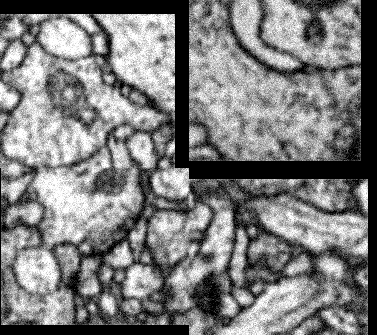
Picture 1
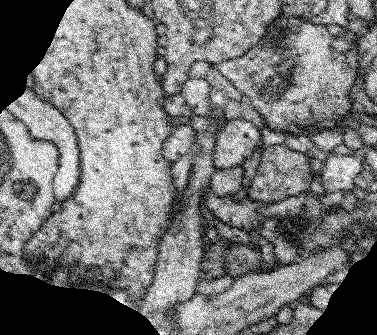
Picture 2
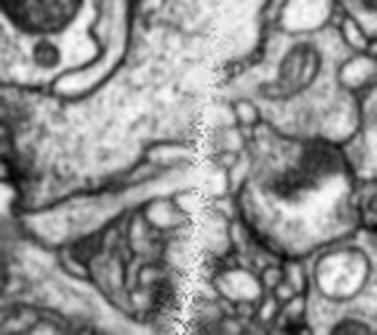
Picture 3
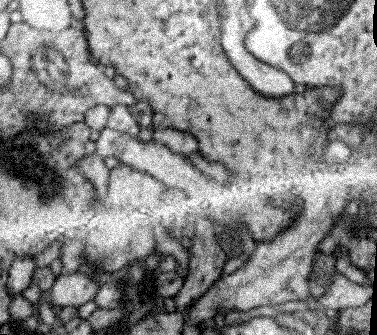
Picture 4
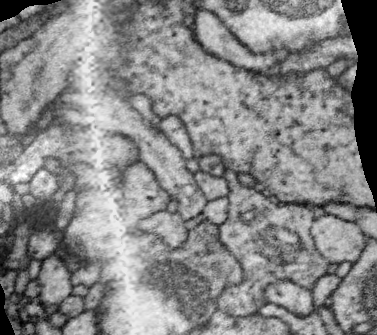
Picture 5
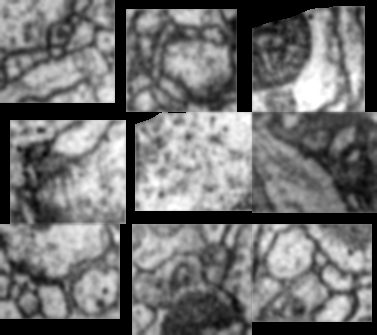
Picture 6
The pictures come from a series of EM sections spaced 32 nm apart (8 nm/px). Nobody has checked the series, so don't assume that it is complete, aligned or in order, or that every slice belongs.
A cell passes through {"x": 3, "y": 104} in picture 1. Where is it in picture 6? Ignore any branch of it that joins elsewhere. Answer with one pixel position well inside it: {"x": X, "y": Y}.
{"x": 337, "y": 310}

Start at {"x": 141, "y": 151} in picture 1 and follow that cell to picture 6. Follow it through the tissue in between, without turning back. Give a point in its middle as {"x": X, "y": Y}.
{"x": 83, "y": 36}

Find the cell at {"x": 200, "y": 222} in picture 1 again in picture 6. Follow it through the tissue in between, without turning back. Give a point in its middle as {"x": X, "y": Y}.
{"x": 152, "y": 20}

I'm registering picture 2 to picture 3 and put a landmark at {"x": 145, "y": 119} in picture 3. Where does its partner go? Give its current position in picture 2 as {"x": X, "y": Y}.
{"x": 136, "y": 142}

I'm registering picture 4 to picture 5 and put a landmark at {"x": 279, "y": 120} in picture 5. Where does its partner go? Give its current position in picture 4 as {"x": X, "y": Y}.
{"x": 171, "y": 38}

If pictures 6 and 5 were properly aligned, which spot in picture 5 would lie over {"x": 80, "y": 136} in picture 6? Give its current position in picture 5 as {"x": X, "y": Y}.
{"x": 213, "y": 35}

